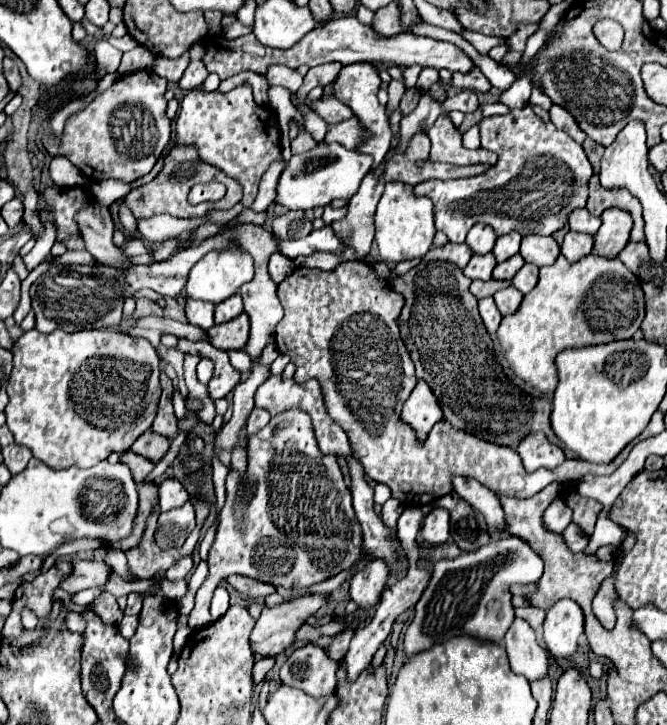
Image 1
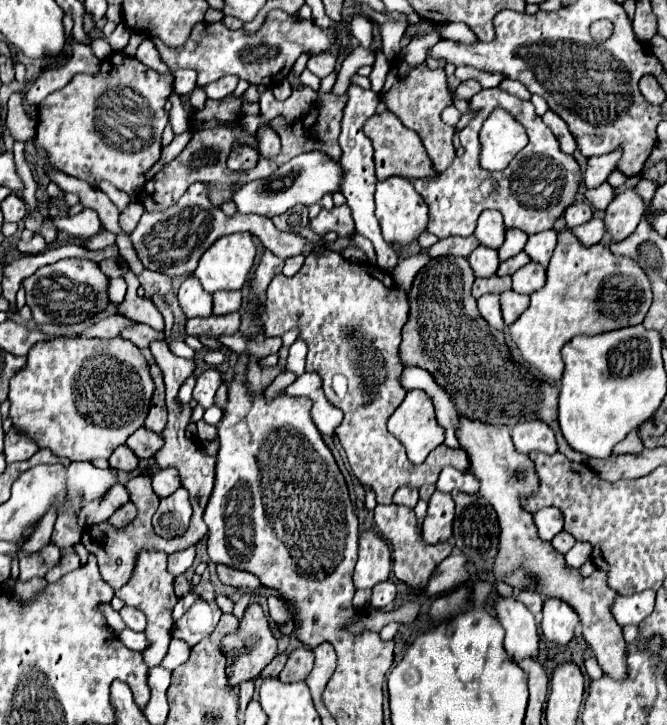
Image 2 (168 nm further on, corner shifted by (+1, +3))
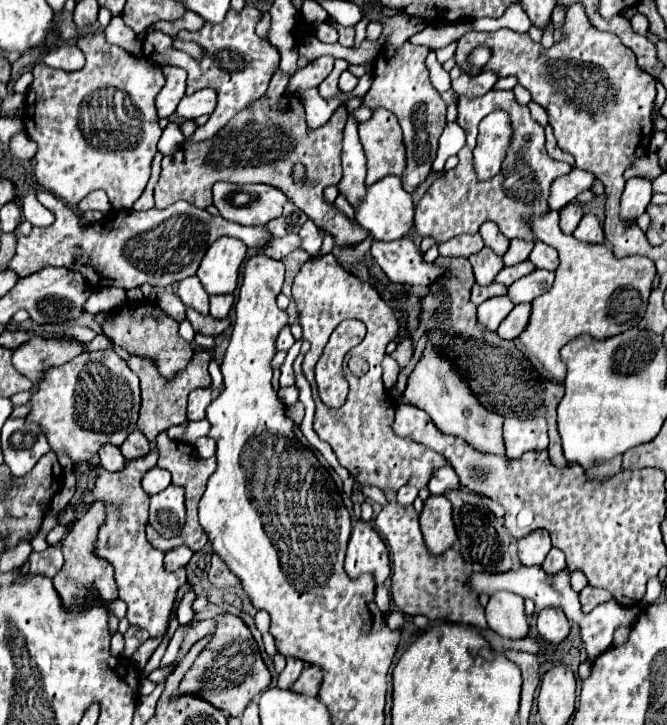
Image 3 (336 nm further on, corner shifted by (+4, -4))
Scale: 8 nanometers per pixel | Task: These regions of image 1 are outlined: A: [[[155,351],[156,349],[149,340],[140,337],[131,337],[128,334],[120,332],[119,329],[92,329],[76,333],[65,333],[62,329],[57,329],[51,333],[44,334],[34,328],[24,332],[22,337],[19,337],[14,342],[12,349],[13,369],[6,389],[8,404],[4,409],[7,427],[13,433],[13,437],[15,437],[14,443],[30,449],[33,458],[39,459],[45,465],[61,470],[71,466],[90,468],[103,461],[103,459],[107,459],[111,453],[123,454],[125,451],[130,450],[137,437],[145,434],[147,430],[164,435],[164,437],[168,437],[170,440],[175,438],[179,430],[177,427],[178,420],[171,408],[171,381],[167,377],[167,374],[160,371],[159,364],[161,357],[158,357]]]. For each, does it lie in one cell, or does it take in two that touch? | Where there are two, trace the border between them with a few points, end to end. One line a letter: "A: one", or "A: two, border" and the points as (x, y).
A: two, border (160, 371), (159, 385), (161, 392), (150, 429)

